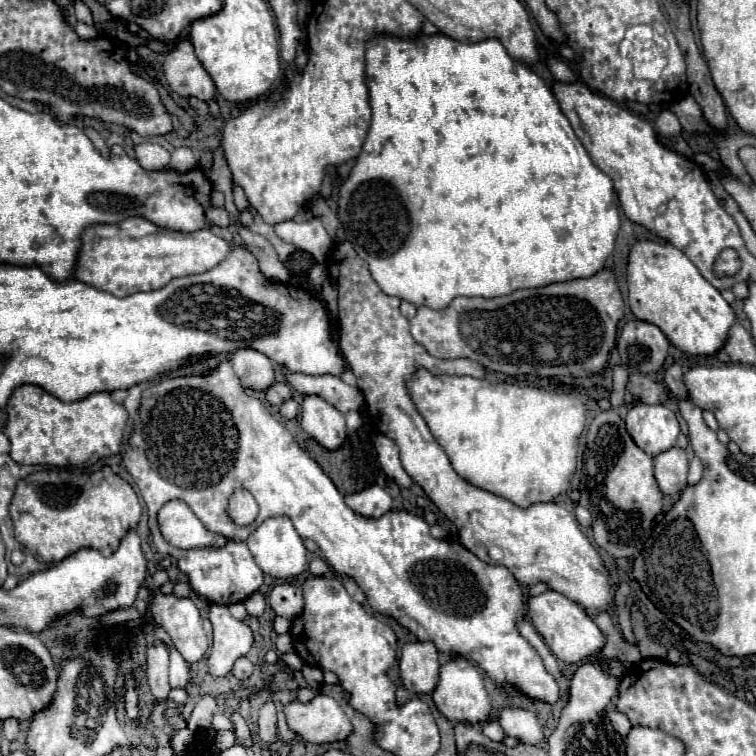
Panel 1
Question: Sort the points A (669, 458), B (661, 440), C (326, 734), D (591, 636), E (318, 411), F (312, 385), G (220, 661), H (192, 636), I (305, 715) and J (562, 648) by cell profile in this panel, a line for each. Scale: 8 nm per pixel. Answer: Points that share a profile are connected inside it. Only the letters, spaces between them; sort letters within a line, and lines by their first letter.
A
B
C I
D J
E
F
G
H

